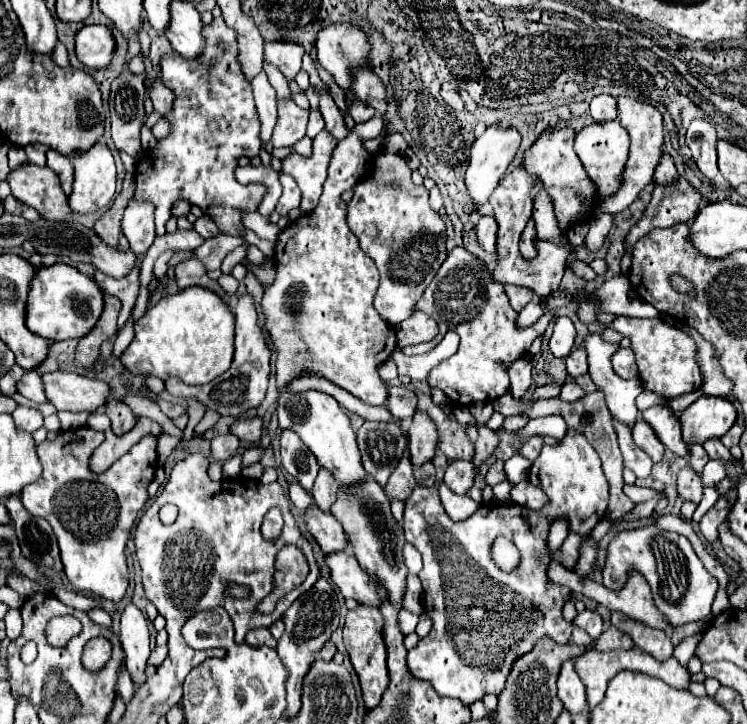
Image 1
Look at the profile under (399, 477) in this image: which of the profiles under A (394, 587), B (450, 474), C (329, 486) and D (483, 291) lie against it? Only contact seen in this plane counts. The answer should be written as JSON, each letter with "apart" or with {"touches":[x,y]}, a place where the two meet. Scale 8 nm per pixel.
{"A":{"touches":[386,495]},"B":"apart","C":"apart","D":"apart"}

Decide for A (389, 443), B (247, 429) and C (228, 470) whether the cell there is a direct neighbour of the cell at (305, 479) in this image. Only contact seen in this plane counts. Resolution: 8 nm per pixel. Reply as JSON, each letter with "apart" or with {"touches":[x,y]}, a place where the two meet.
{"A":"apart","B":"apart","C":"apart"}

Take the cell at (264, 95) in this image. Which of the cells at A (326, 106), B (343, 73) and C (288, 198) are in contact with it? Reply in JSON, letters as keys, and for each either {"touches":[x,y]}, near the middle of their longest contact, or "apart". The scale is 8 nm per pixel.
{"A":"apart","B":"apart","C":"apart"}

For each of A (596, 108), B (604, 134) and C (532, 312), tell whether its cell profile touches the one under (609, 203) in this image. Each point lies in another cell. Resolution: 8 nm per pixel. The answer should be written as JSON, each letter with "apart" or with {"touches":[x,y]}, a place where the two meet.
{"A":{"touches":[617,109]},"B":{"touches":[625,163]},"C":"apart"}

